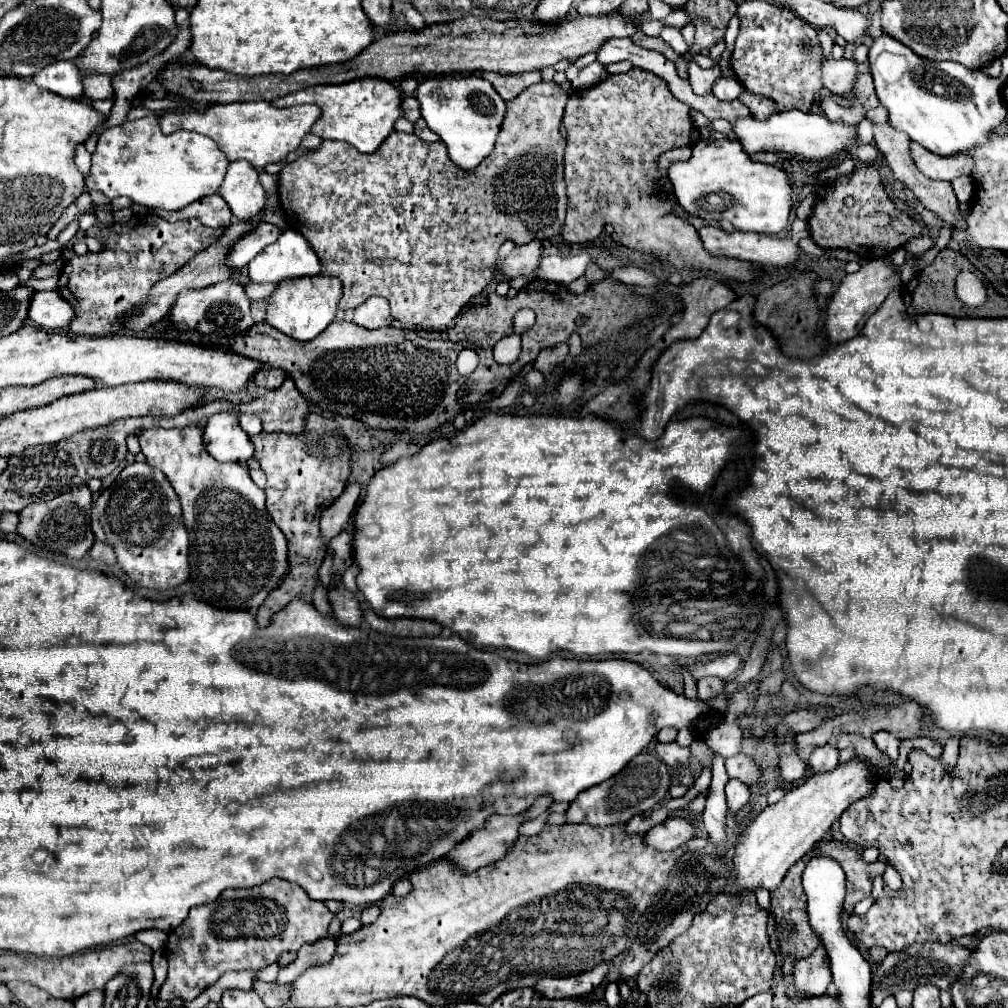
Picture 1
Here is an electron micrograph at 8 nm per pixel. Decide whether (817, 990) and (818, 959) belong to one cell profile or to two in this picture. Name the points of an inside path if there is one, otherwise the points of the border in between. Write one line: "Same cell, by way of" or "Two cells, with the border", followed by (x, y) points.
Same cell, by way of (816, 975)

